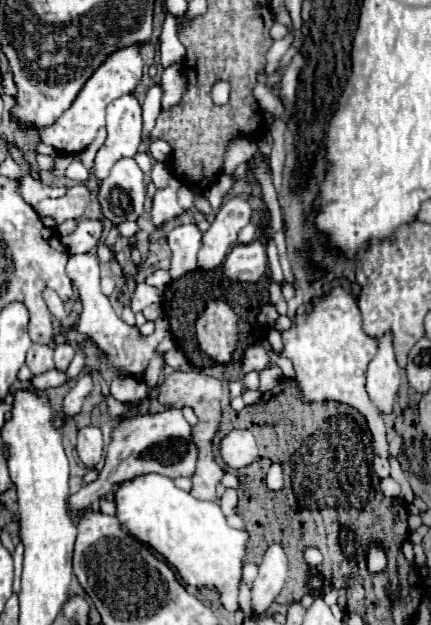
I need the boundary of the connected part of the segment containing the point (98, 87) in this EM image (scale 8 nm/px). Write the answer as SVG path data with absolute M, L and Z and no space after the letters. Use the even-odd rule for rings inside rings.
M122 48L120 52L114 52L112 56L108 56L108 60L90 76L88 84L84 84L80 96L74 100L72 108L68 108L68 112L64 112L64 116L60 116L52 126L48 128L40 128L40 138L44 144L54 146L60 154L78 154L82 152L86 146L92 144L92 140L96 138L98 130L104 126L104 116L106 116L106 106L116 100L122 94L132 92L140 78L142 78L142 56L138 52L138 48Z

